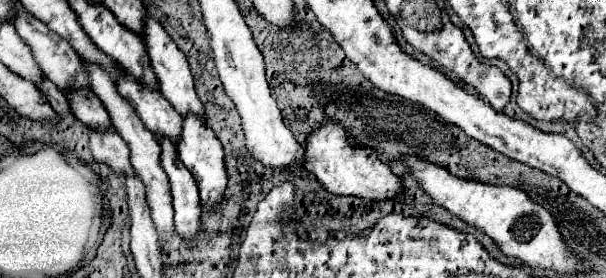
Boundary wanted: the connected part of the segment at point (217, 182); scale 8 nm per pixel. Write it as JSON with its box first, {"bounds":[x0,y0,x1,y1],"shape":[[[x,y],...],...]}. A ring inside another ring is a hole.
{"bounds":[176,115,228,209],"shape":[[[196,115],[184,117],[184,131],[180,133],[180,143],[176,143],[176,149],[178,149],[182,163],[190,169],[190,173],[196,179],[204,209],[218,207],[218,203],[222,201],[226,183],[228,183],[228,175],[226,175],[226,167],[224,167],[224,149],[202,117],[196,117]]]}

